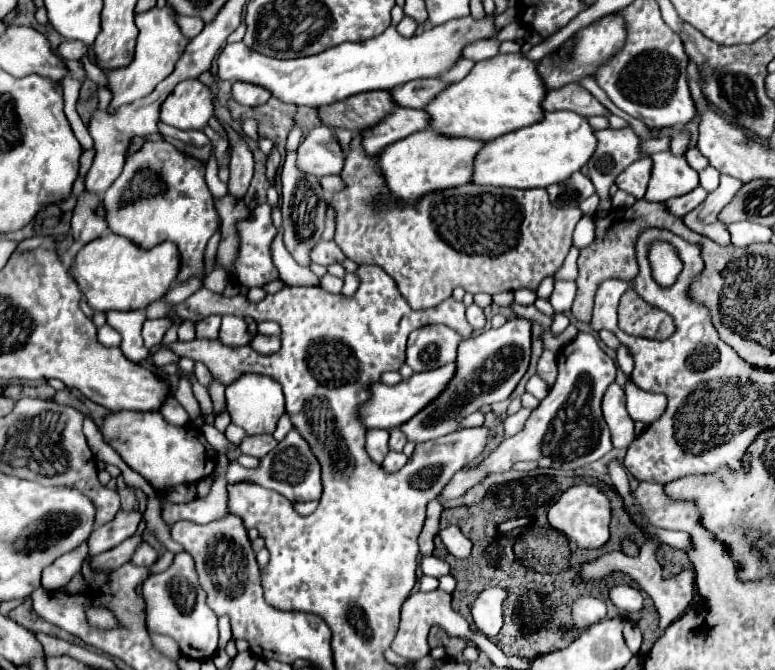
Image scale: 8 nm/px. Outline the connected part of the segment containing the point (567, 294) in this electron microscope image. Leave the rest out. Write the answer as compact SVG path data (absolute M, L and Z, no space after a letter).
M557 281L555 289L549 297L555 311L571 311L571 303L575 299L575 281Z

